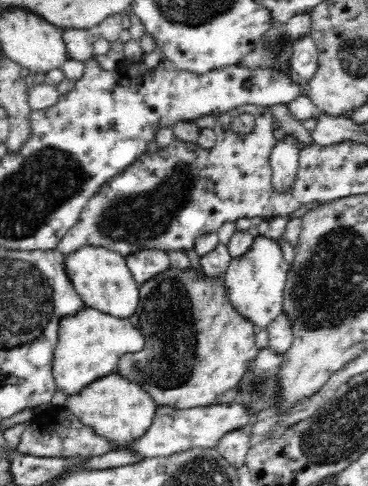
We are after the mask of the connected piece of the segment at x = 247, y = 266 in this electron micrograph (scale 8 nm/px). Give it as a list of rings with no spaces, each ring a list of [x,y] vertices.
[[[259,235],[254,239],[253,247],[244,256],[233,258],[223,274],[222,285],[230,305],[239,315],[248,319],[256,330],[266,328],[283,313],[282,292],[288,278],[288,269],[278,240]]]

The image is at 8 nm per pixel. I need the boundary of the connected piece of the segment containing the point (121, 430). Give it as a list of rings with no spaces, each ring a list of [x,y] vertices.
[[[110,373],[107,377],[95,380],[86,389],[68,397],[64,406],[79,422],[90,428],[117,449],[126,449],[138,442],[152,426],[157,405],[150,395],[138,385],[124,379],[120,373]]]

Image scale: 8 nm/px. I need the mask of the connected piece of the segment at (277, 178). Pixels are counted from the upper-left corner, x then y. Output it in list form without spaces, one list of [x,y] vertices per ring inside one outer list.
[[[286,136],[275,143],[270,155],[273,176],[271,183],[276,193],[289,193],[297,179],[299,155],[302,147],[294,137]]]

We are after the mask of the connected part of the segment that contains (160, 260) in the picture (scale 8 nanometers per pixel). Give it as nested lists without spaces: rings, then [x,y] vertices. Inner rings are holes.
[[[144,249],[129,254],[125,259],[138,285],[143,285],[172,267],[168,253],[162,250]]]

